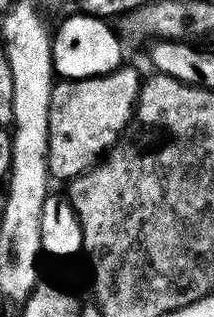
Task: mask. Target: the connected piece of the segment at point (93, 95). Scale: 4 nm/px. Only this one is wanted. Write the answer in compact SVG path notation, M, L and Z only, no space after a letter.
M120 68L111 74L102 74L96 78L72 78L56 81L51 93L49 108L49 136L47 137L47 169L64 180L78 178L85 170L90 170L116 142L119 141L126 125L135 112L135 103L139 100L141 77L135 70Z

